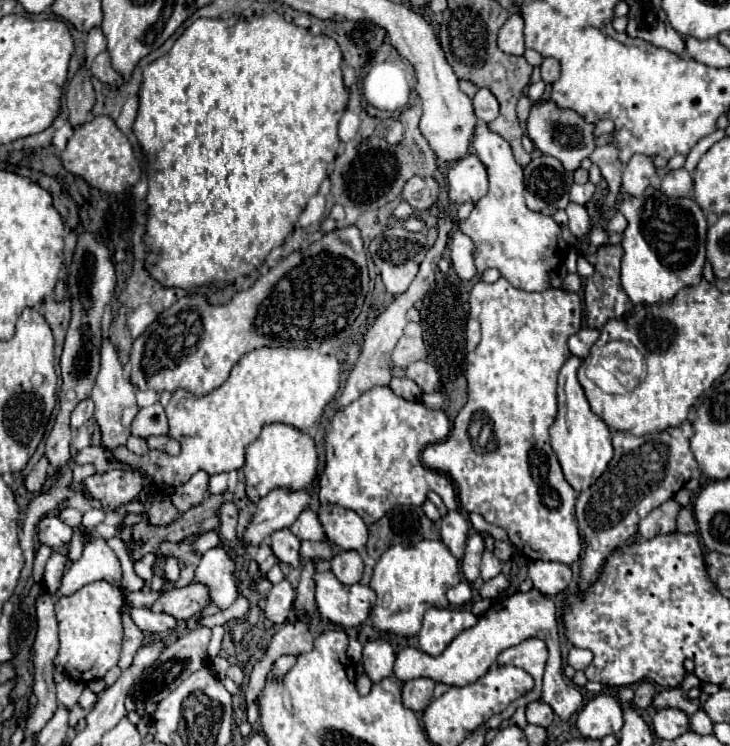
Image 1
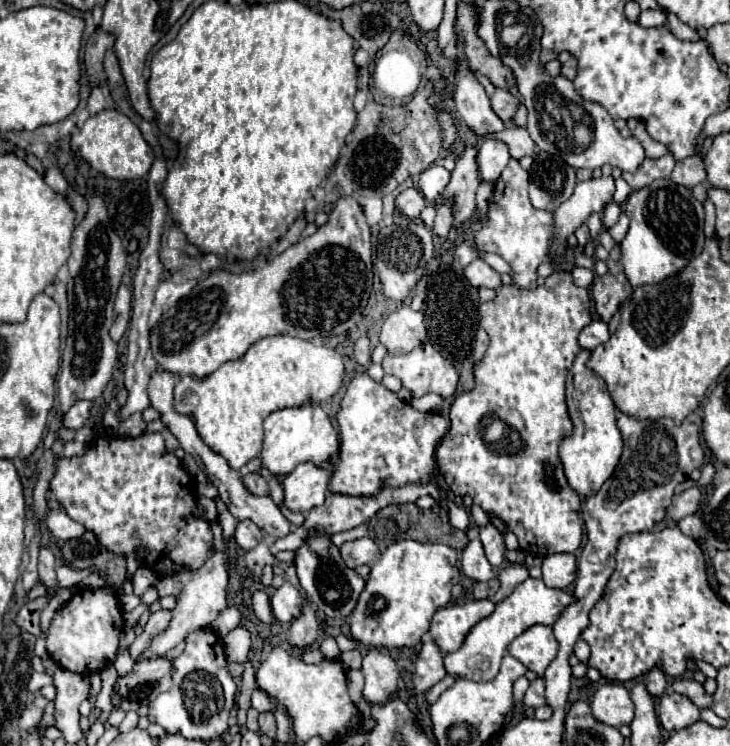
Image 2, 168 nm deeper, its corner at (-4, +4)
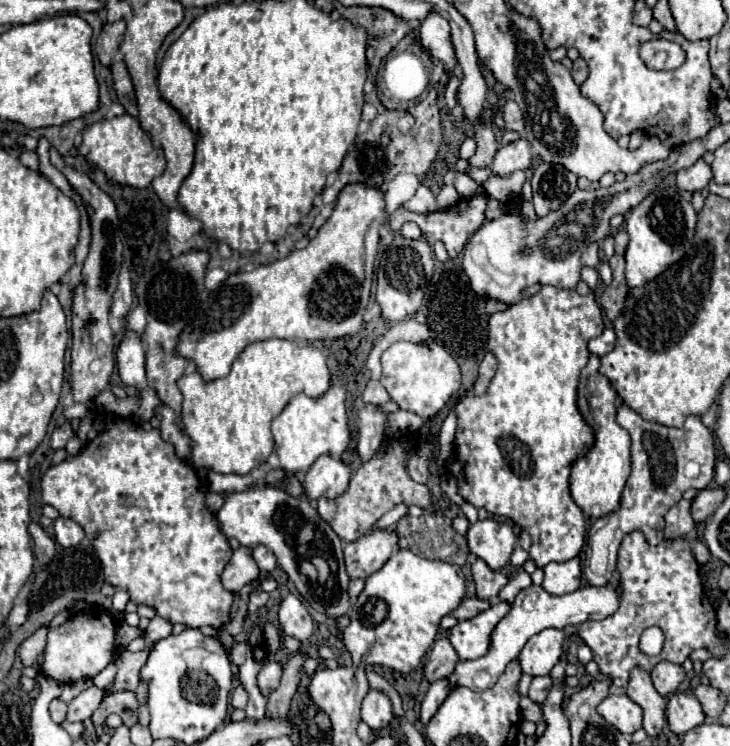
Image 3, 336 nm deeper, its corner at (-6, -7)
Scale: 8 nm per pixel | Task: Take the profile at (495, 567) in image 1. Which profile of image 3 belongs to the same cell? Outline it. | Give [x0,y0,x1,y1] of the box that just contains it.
[466,518,516,570]

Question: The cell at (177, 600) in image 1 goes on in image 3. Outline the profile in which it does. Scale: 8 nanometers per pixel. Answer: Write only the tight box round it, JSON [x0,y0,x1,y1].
[108,648,148,694]

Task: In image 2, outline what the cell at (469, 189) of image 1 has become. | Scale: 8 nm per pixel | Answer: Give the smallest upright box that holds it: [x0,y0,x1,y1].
[476,139,510,183]

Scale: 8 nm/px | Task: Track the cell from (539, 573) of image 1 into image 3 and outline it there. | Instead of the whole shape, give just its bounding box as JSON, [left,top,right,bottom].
[542,558,582,596]

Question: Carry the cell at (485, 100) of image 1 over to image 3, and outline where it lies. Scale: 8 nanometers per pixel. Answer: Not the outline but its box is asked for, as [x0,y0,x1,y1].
[504,100,524,132]

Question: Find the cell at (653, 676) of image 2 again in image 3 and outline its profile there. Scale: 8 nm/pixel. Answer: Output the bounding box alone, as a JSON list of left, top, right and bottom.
[650,662,684,696]

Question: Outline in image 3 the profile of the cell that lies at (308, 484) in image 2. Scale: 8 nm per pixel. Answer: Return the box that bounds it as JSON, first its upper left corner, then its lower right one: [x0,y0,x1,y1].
[304,454,352,500]

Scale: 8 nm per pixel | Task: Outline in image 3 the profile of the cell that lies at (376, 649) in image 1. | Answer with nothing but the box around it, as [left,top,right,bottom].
[362,690,394,730]

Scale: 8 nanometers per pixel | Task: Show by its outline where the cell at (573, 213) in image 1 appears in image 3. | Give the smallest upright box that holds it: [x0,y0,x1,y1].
[582,244,600,266]

